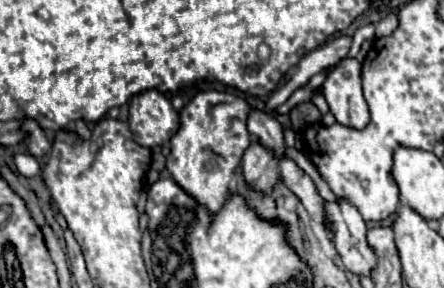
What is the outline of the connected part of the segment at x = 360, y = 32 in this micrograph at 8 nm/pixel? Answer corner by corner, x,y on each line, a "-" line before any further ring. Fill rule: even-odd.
367,23
363,25
352,35
352,44
346,58
356,57
356,55
360,51
363,42
368,39
377,39
375,35
375,28
372,23

